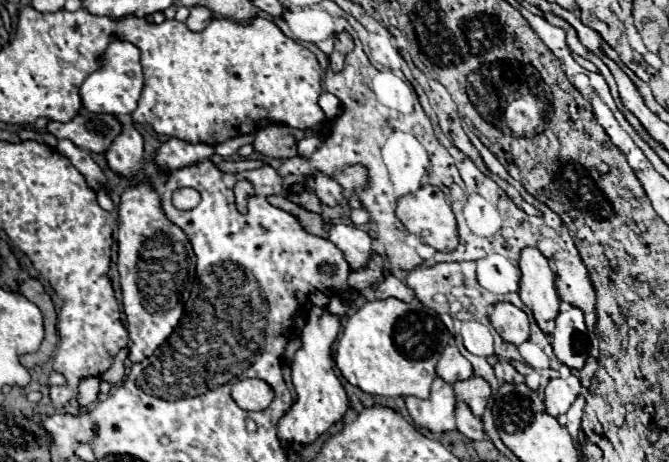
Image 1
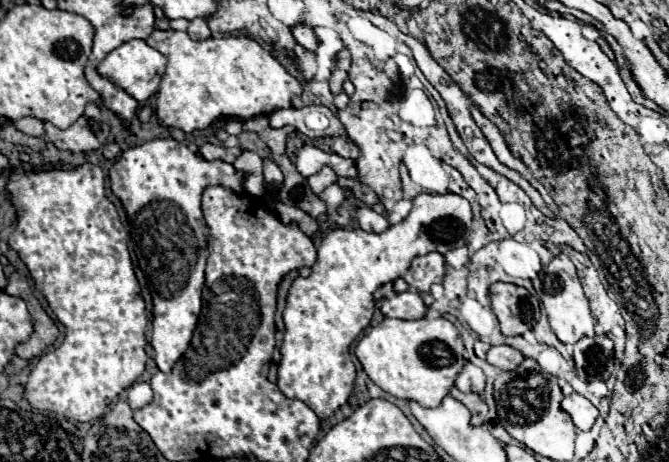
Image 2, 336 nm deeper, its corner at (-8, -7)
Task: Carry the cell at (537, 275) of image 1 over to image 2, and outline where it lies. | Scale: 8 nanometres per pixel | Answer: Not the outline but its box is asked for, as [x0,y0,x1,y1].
[534,254,594,344]

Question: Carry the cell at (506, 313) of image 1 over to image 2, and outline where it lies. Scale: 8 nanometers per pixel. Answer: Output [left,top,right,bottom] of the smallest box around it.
[490,282,540,336]

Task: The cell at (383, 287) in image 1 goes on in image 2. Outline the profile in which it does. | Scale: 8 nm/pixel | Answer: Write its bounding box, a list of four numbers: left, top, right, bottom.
[380,290,428,320]

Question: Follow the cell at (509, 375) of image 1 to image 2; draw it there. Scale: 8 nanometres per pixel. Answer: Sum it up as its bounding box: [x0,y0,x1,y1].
[486,346,524,372]

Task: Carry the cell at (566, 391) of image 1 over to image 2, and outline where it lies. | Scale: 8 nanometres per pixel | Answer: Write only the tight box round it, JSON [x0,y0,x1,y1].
[560,392,598,430]

